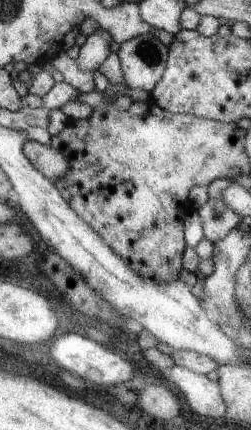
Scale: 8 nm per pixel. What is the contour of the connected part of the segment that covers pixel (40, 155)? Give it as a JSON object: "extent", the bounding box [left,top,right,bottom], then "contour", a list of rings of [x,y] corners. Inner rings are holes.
{"extent":[22,140,70,182],"contour":[[[27,140],[22,150],[31,165],[53,182],[62,178],[68,172],[70,167],[68,159],[52,144],[45,145]]]}

